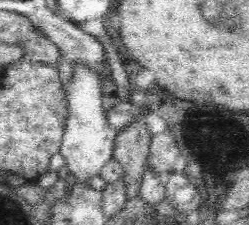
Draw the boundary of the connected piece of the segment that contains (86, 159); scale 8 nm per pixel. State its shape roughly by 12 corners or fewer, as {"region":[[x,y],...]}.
{"region":[[72,63],[59,153],[87,185],[113,159],[117,133],[102,78]]}

